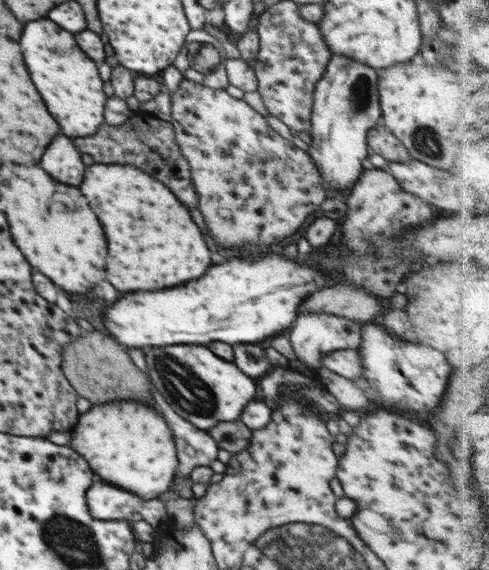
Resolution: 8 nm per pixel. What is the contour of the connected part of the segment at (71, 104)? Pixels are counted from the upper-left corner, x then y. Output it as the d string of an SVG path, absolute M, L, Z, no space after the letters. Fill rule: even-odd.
M52 20L28 22L20 38L22 54L38 88L48 112L56 118L62 132L72 138L82 138L94 134L104 124L104 104L106 94L102 90L102 80L98 76L96 62L90 60L76 44L74 36L58 28Z

